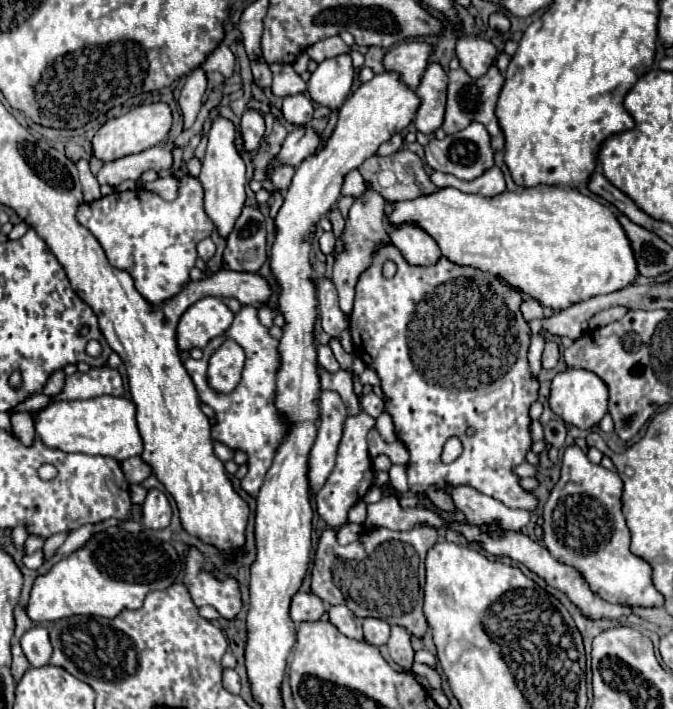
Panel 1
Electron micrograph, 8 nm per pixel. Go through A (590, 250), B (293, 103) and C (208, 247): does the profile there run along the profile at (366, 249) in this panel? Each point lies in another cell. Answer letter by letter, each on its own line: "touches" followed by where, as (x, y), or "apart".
A: touches (384, 213)
B: apart
C: apart

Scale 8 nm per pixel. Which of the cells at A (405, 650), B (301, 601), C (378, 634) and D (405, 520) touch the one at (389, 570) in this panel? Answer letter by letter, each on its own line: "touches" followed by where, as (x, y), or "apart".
A: touches (405, 629)
B: touches (319, 597)
C: touches (378, 618)
D: touches (404, 530)

